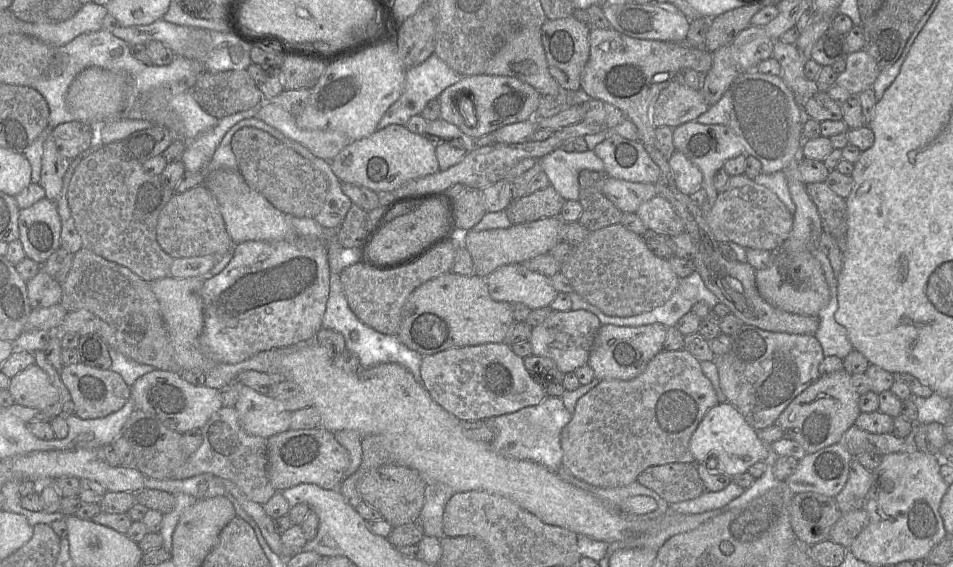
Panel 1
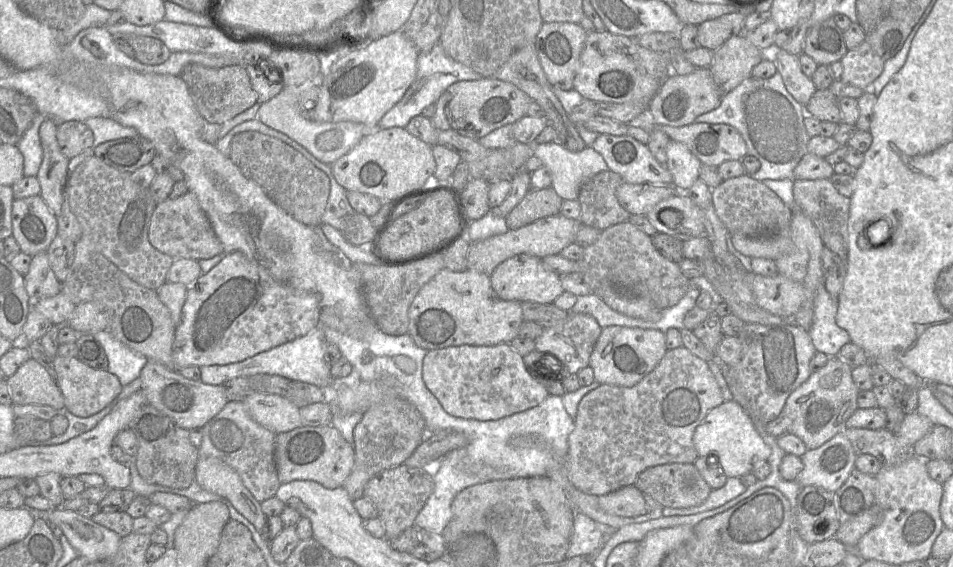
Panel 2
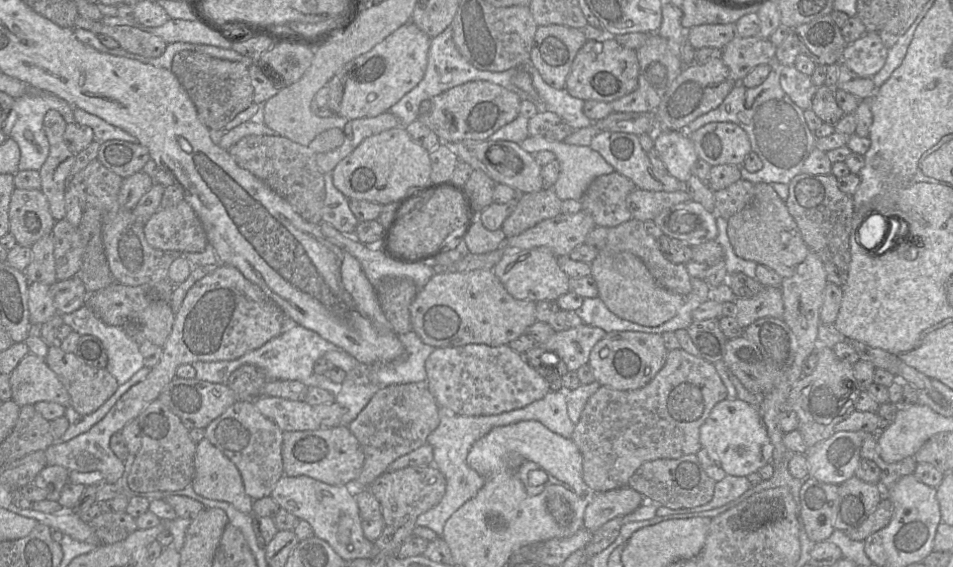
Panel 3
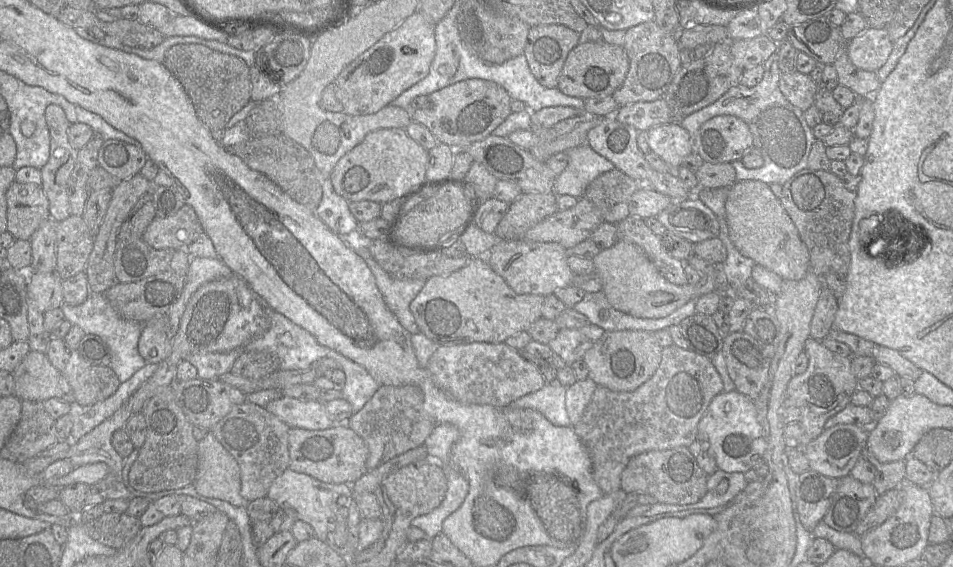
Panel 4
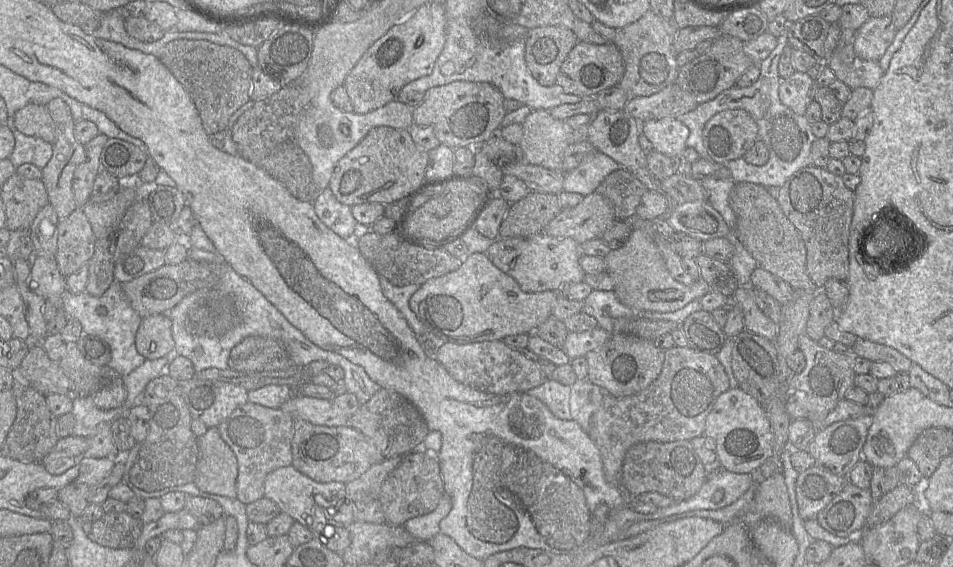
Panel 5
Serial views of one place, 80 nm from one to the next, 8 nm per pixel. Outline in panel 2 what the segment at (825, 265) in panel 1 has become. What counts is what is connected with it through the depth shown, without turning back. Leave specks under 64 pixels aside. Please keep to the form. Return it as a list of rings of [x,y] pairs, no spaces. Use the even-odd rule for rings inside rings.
[[[823,281],[815,294],[809,334],[816,351],[831,357],[837,357],[840,349],[851,341],[848,332],[836,324],[837,309],[838,297],[831,296]]]

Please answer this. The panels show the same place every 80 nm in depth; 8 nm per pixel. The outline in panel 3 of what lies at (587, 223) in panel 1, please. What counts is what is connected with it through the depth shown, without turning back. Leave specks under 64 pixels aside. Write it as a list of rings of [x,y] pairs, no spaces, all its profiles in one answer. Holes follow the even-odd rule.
[[[616,171],[598,176],[591,182],[580,199],[582,210],[593,218],[596,226],[618,226],[632,218],[626,199],[634,189],[636,185],[633,181]]]

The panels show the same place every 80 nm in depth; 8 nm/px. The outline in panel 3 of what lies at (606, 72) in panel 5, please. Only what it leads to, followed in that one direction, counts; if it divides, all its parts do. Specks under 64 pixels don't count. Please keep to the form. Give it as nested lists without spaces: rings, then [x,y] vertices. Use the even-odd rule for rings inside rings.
[[[615,39],[586,40],[577,52],[565,89],[575,98],[603,102],[617,100],[637,88],[639,62],[636,50],[619,44]]]

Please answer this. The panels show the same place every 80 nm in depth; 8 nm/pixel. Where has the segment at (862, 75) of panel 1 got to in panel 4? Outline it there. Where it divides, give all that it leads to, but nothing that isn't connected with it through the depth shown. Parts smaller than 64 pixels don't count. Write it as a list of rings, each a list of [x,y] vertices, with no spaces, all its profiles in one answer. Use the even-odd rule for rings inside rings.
[[[867,28],[847,43],[851,62],[862,70],[876,73],[887,62],[893,47],[886,28]]]

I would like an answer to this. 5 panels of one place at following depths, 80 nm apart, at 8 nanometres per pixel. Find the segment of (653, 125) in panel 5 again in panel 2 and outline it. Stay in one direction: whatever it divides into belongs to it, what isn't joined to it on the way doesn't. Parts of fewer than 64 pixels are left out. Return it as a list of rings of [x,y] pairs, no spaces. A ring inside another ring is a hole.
[[[670,140],[667,148],[667,170],[672,174],[673,187],[677,192],[685,192],[699,179],[702,163],[682,143]]]

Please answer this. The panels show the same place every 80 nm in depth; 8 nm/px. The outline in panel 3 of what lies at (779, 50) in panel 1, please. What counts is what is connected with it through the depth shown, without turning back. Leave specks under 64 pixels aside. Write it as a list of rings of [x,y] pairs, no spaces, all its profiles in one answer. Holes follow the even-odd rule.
[[[778,65],[780,85],[791,100],[802,110],[810,109],[818,90],[811,76],[803,74],[794,65]]]

